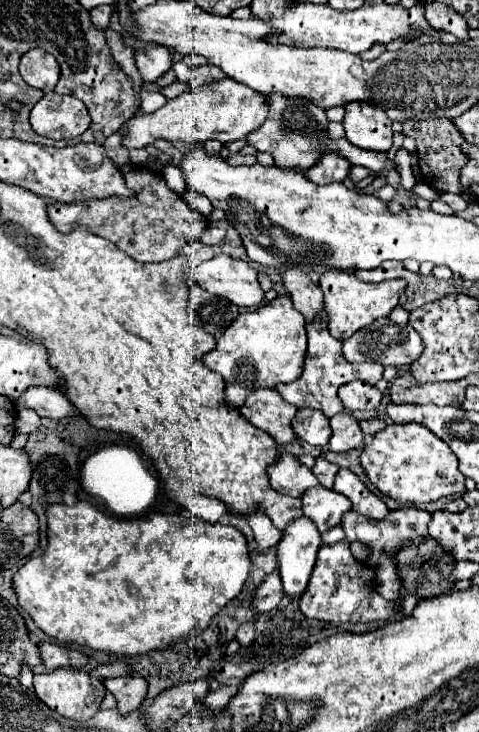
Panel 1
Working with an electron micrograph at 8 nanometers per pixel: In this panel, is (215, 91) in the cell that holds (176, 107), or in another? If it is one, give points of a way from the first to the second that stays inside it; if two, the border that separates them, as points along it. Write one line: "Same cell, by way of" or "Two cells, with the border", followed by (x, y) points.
Same cell, by way of (204, 102)

